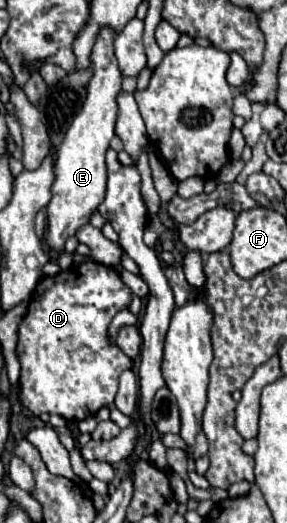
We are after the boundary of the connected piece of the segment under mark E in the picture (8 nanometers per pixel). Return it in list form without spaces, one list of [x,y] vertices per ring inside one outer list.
[[[103,26],[97,34],[93,52],[91,52],[91,68],[93,76],[87,82],[87,94],[83,100],[81,110],[77,112],[75,120],[71,122],[65,140],[59,146],[59,158],[55,164],[55,182],[51,186],[51,202],[47,204],[47,242],[51,250],[61,252],[65,238],[73,236],[75,230],[89,222],[91,212],[101,204],[105,198],[105,182],[107,182],[107,168],[105,168],[105,152],[109,150],[109,142],[115,136],[115,122],[117,122],[117,96],[121,94],[123,76],[117,66],[117,58],[113,52],[117,32],[111,26]]]

